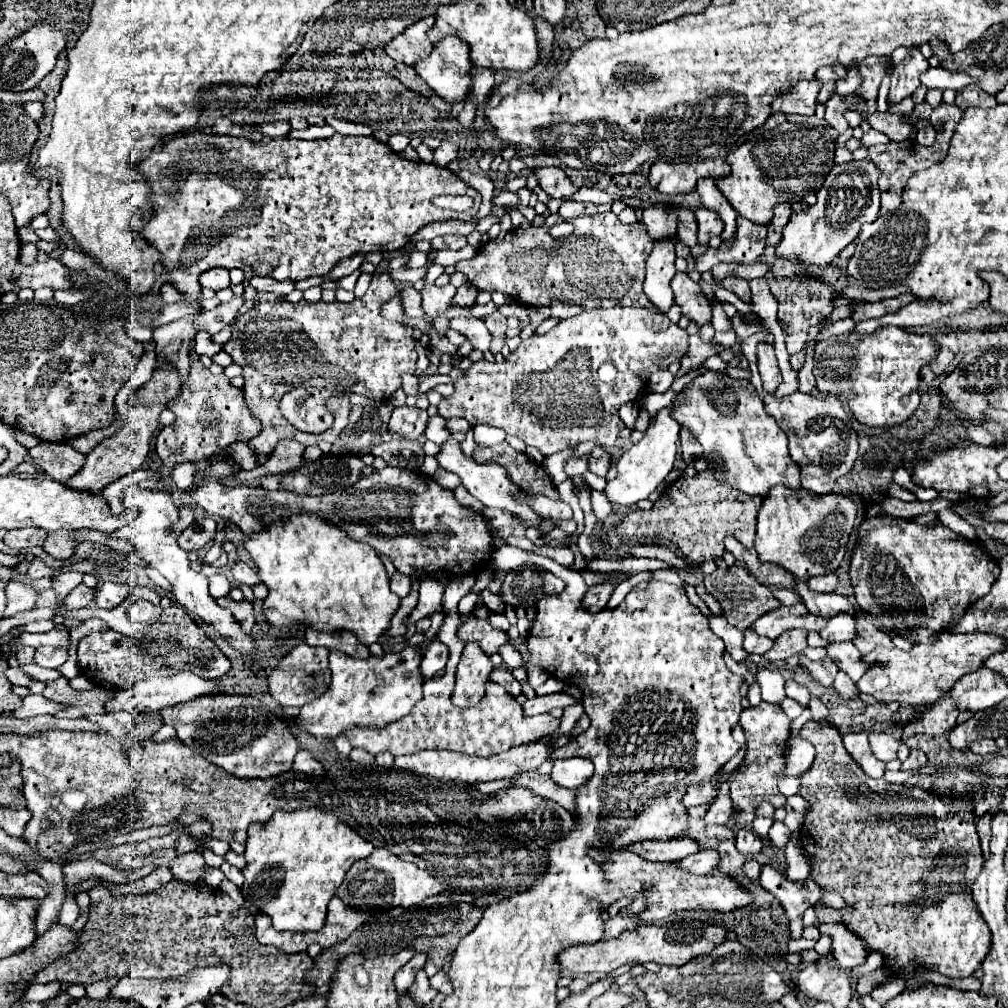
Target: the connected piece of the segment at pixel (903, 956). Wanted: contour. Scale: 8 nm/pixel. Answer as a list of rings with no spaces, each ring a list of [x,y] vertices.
[[[808,721],[800,729],[800,737],[810,741],[816,749],[812,767],[800,775],[802,787],[798,791],[810,805],[800,831],[806,855],[812,859],[810,877],[824,891],[838,891],[854,905],[854,911],[834,911],[818,901],[818,919],[840,921],[864,939],[870,951],[882,951],[890,975],[928,967],[948,977],[970,977],[990,951],[992,939],[972,899],[972,883],[984,863],[972,807],[974,797],[956,795],[956,803],[944,803],[922,787],[892,785],[884,779],[866,777],[848,751],[844,751],[842,735],[834,723]]]

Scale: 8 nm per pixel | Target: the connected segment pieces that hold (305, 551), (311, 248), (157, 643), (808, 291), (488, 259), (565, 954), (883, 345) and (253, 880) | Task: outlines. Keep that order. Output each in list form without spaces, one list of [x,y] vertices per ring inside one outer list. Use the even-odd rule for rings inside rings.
[[[304,513],[288,519],[276,519],[264,531],[252,533],[244,541],[244,547],[256,561],[262,583],[266,583],[270,589],[268,597],[264,599],[264,613],[270,623],[278,627],[298,627],[302,623],[312,625],[318,631],[348,629],[354,631],[364,645],[378,641],[378,637],[390,627],[390,617],[398,609],[400,597],[390,591],[388,573],[382,559],[374,547],[350,539],[346,531],[330,525],[324,517]]]
[[[184,133],[184,135],[178,135],[178,137],[170,137],[170,139],[166,139],[160,147],[154,147],[152,149],[152,155],[148,155],[148,159],[144,159],[144,163],[140,163],[140,167],[136,167],[136,171],[140,171],[140,175],[144,175],[144,179],[148,179],[148,185],[150,185],[150,199],[154,199],[154,211],[152,211],[152,215],[150,215],[150,221],[144,225],[144,229],[142,229],[142,237],[152,245],[152,247],[156,247],[158,251],[160,251],[160,255],[162,255],[162,265],[164,265],[164,275],[166,275],[166,283],[170,283],[170,285],[174,285],[184,297],[186,297],[186,301],[200,301],[200,283],[198,283],[198,277],[204,273],[204,271],[208,271],[208,269],[212,269],[212,267],[226,267],[226,269],[232,269],[232,267],[238,267],[238,269],[242,269],[248,277],[252,277],[252,275],[262,275],[262,277],[272,277],[272,279],[276,279],[276,281],[286,281],[286,279],[294,279],[294,281],[300,281],[300,279],[306,279],[306,277],[310,277],[310,275],[324,275],[324,273],[328,273],[332,267],[334,267],[334,263],[338,263],[340,259],[344,259],[344,257],[350,257],[350,255],[356,255],[356,253],[370,253],[370,251],[398,251],[398,249],[404,249],[404,245],[406,243],[410,243],[412,241],[412,235],[418,231],[418,229],[422,229],[424,225],[428,225],[428,223],[436,223],[436,221],[446,221],[446,219],[452,219],[452,217],[456,217],[456,219],[462,219],[462,221],[470,221],[476,213],[478,213],[478,207],[480,207],[480,201],[482,201],[482,197],[480,197],[480,193],[476,191],[476,195],[474,195],[474,189],[472,187],[468,187],[464,181],[460,181],[458,179],[458,175],[456,173],[452,173],[450,169],[446,169],[446,167],[438,167],[438,165],[428,165],[428,163],[422,163],[422,161],[408,161],[408,159],[404,159],[404,157],[400,157],[398,153],[394,153],[392,151],[392,147],[388,145],[388,143],[382,143],[382,141],[378,141],[378,139],[374,139],[374,137],[352,137],[352,135],[340,135],[340,133],[334,133],[332,137],[328,137],[328,139],[318,139],[318,141],[302,141],[302,139],[292,139],[290,135],[282,135],[282,137],[262,137],[258,143],[254,143],[250,137],[228,137],[228,135],[206,135],[206,133]],[[436,195],[474,195],[474,207],[472,209],[468,209],[468,211],[464,211],[464,213],[458,213],[458,211],[450,211],[450,209],[438,209],[438,207],[434,207],[432,205],[432,197],[436,197]]]
[[[186,615],[168,617],[162,631],[152,631],[142,639],[126,637],[112,629],[86,635],[78,643],[78,667],[84,677],[106,689],[130,689],[142,677],[172,677],[180,671],[190,671],[202,679],[216,681],[230,669],[228,657],[194,625]]]
[[[770,277],[768,285],[770,285],[772,295],[778,301],[778,321],[782,325],[786,325],[788,353],[794,355],[794,353],[802,351],[802,347],[806,343],[808,327],[820,323],[822,319],[826,319],[834,311],[834,301],[838,299],[838,291],[834,285],[824,283],[820,279],[812,279],[812,277],[808,277],[808,279],[796,277],[796,279],[788,279],[788,281],[776,281]]]
[[[558,213],[546,219],[542,227],[512,229],[504,239],[486,243],[478,254],[458,262],[456,270],[479,291],[508,293],[524,305],[550,305],[552,299],[572,301],[584,309],[592,307],[650,307],[652,301],[642,291],[644,263],[652,251],[652,241],[644,223],[622,225],[610,213],[572,219],[574,233],[570,237],[554,239],[548,227],[560,223]]]
[[[678,917],[654,923],[654,925],[640,925],[638,931],[628,933],[624,931],[616,939],[598,941],[592,945],[574,945],[560,953],[558,965],[562,969],[568,969],[570,973],[612,973],[614,969],[626,965],[626,963],[660,963],[660,965],[684,965],[696,955],[710,953],[714,947],[718,947],[726,937],[726,927],[722,925],[706,925],[700,921],[684,921]]]
[[[880,327],[874,333],[826,335],[814,349],[814,377],[818,391],[846,397],[856,421],[870,427],[892,427],[914,415],[920,403],[920,369],[936,359],[940,345],[930,335],[916,335],[902,327]]]
[[[278,809],[270,821],[252,823],[248,827],[248,843],[246,843],[246,867],[242,869],[246,881],[242,885],[242,893],[248,893],[248,899],[266,899],[262,911],[272,917],[276,931],[320,931],[326,919],[326,905],[336,895],[336,889],[342,885],[346,871],[358,859],[368,857],[374,851],[374,845],[360,837],[348,823],[340,821],[336,815],[320,809],[298,809],[298,811],[282,811]]]

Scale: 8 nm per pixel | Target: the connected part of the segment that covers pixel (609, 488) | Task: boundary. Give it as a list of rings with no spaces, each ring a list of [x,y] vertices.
[[[666,407],[658,411],[658,415],[652,419],[650,427],[646,429],[646,435],[640,443],[636,443],[632,449],[628,449],[616,463],[618,475],[616,479],[608,481],[604,487],[604,495],[610,503],[622,505],[622,507],[632,507],[638,501],[646,499],[672,471],[676,453],[678,453],[678,423],[670,417],[672,407]]]

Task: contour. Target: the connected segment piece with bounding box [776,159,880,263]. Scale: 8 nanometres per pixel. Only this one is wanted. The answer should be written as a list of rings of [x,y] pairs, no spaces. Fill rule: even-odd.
[[[848,161],[844,165],[834,165],[828,173],[824,185],[816,193],[816,205],[806,211],[792,213],[788,225],[784,227],[782,241],[776,253],[804,263],[830,263],[848,243],[852,243],[864,223],[874,223],[880,211],[880,169],[870,161]]]

